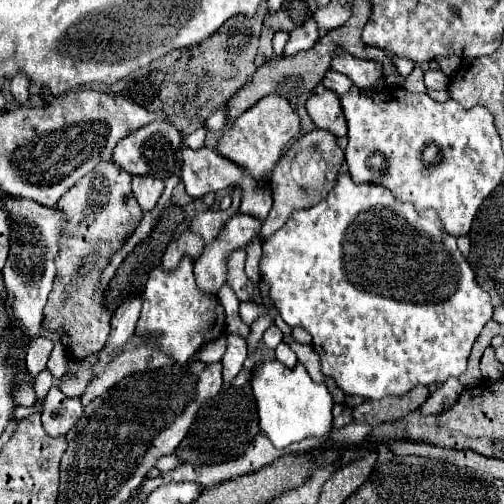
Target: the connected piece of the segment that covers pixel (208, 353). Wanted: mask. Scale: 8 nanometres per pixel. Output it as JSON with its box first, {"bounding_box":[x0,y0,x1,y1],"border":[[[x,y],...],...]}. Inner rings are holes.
{"bounding_box":[194,336,226,362],"border":[[[226,336],[214,340],[214,344],[208,344],[206,348],[202,348],[202,352],[196,352],[194,358],[202,362],[218,362],[224,356],[224,350],[226,350]]]}

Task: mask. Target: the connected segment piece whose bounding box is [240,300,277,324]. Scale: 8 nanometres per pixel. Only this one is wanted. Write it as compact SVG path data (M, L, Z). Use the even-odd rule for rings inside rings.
M240 302L240 318L244 320L244 322L248 322L248 324L252 324L260 314L266 311L269 316L274 319L276 315L276 309L270 309L266 306L258 306L256 302Z

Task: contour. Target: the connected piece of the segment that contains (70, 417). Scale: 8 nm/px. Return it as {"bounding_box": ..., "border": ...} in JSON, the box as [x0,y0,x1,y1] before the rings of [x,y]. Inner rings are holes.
{"bounding_box":[42,388,80,436],"border":[[[52,388],[44,398],[42,424],[48,436],[66,436],[66,432],[80,420],[80,398],[68,398],[60,388]]]}

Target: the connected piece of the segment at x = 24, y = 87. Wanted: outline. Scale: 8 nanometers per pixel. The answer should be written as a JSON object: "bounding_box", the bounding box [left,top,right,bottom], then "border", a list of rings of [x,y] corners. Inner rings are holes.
{"bounding_box":[10,72,28,104],"border":[[[18,72],[12,80],[10,80],[10,92],[12,96],[20,102],[26,104],[28,102],[28,78],[24,72]]]}

